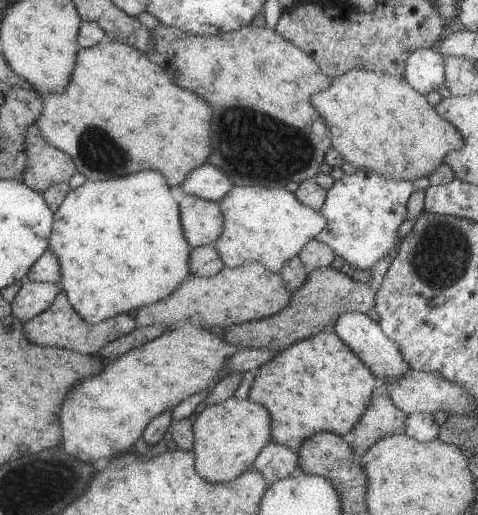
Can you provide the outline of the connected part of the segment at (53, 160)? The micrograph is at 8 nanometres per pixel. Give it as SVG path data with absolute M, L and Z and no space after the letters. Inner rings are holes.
M35 125L25 129L24 149L27 163L23 182L36 193L42 194L51 185L68 182L76 173L73 161L55 146L43 141Z

